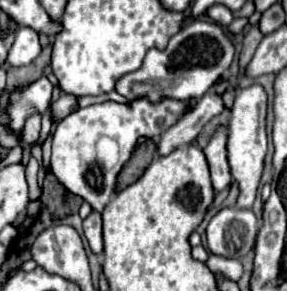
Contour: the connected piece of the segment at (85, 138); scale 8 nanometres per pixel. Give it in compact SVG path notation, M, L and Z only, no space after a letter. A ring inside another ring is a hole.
M137 99L129 105L125 103L99 103L91 107L83 107L69 117L65 117L53 135L53 151L51 151L51 171L59 179L59 183L87 201L95 211L103 211L109 199L115 195L117 175L123 165L131 159L135 145L144 143L146 138L157 140L175 121L185 113L185 101L165 99L161 103L149 103L147 99ZM101 137L111 137L119 145L119 161L111 167L103 167L97 159L97 141Z

